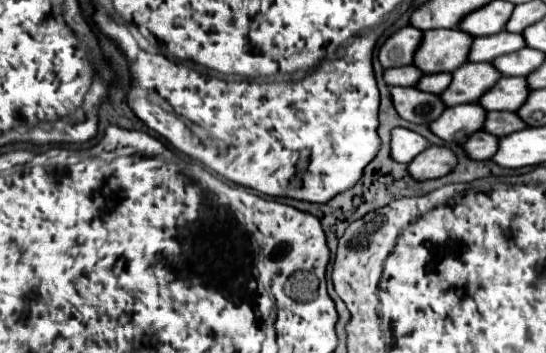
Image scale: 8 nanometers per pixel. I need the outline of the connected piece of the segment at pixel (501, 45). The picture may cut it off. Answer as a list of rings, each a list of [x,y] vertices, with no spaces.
[[[495,33],[489,37],[477,37],[473,39],[473,47],[469,51],[469,61],[477,63],[477,61],[493,61],[499,55],[505,53],[513,53],[525,47],[525,41],[519,33]]]

